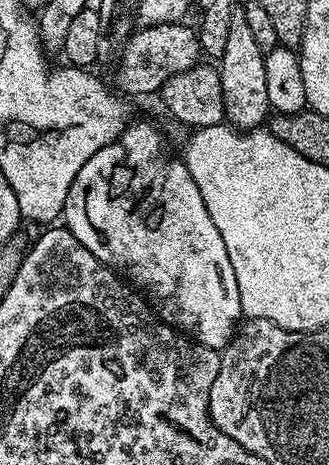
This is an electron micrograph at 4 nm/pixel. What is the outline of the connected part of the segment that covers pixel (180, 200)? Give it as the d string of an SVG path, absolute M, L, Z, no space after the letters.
M129 121L127 128L114 141L106 144L106 148L94 152L94 156L90 156L90 160L82 164L82 172L74 176L74 184L70 184L62 207L62 222L103 266L107 266L109 270L115 270L117 275L127 279L147 299L156 317L164 325L171 326L173 330L187 336L191 341L201 346L208 346L217 352L223 351L224 347L231 342L232 335L236 333L242 321L242 311L240 309L240 285L238 280L234 280L234 267L231 266L230 256L226 253L226 243L222 240L222 232L218 232L218 227L214 225L214 220L210 220L210 212L206 212L202 192L198 192L198 184L194 184L194 176L190 176L183 157L171 158L168 155L168 150L164 147L164 138L160 135L158 127L151 126L148 122Z

